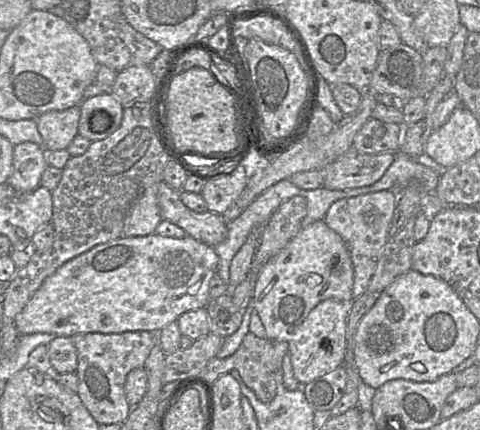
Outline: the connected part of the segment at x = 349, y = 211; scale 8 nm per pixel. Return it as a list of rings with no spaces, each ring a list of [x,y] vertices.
[[[383,190],[334,202],[324,221],[345,242],[353,265],[353,299],[358,298],[368,287],[386,243],[387,234],[397,205],[395,190]]]

